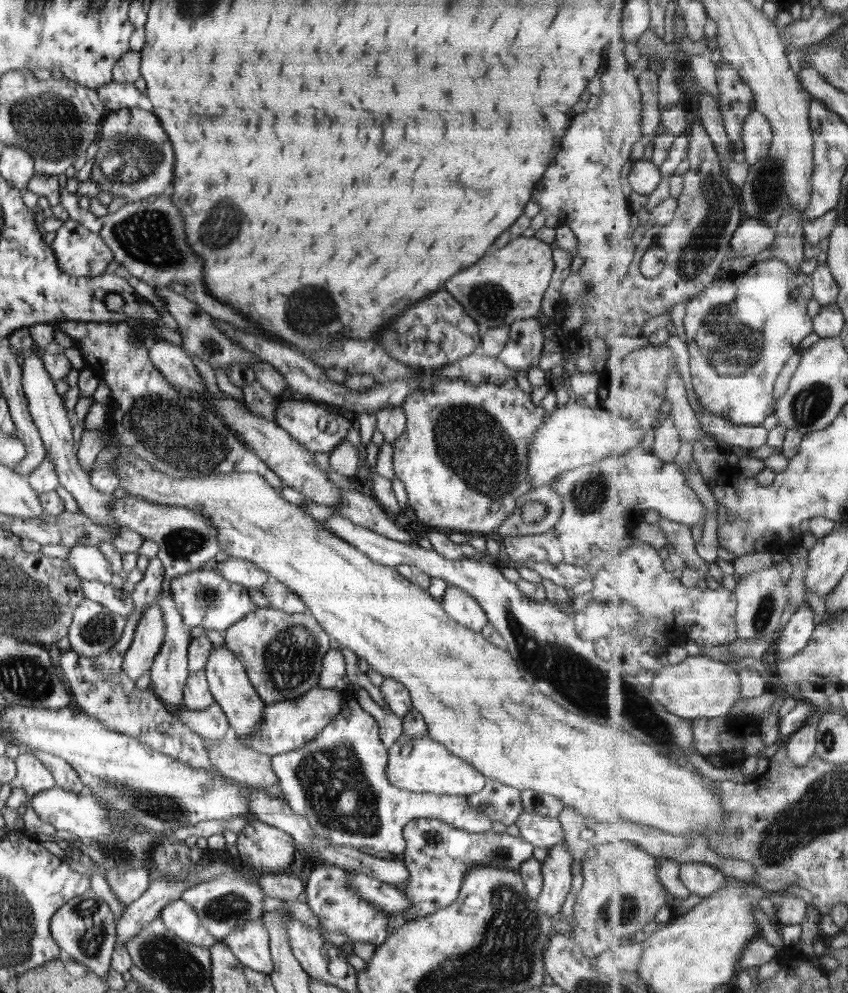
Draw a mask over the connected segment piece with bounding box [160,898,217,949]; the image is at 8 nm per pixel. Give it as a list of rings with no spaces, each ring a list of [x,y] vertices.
[[[182,898],[166,903],[162,908],[160,918],[168,930],[190,944],[210,949],[217,942],[217,938],[204,928],[196,911]]]

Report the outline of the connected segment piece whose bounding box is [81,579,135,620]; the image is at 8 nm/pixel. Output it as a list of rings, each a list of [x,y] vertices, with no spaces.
[[[81,579],[86,599],[101,602],[110,612],[118,613],[126,620],[135,609],[134,601],[122,589],[100,581]]]

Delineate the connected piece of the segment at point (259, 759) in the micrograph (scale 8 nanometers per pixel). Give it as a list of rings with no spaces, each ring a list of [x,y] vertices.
[[[224,738],[218,743],[204,739],[212,766],[228,780],[249,786],[272,786],[278,784],[273,772],[271,758],[246,746],[242,739]]]

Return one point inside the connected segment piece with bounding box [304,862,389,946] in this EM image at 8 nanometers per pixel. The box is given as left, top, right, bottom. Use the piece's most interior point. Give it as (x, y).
(340, 910)

